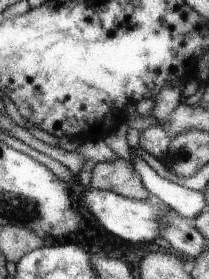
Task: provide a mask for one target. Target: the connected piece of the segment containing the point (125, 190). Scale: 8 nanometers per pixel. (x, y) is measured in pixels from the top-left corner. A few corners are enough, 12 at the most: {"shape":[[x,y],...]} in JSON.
{"shape":[[119,158],[92,169],[91,189],[149,199],[134,164]]}

